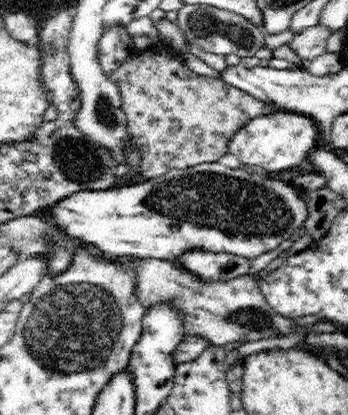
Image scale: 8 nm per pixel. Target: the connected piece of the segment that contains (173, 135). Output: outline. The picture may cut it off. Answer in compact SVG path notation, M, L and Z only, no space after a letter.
M146 50L136 56L133 57L133 61L125 61L125 65L121 65L117 73L105 74L111 81L117 81L117 87L121 89L120 94L125 97L123 110L129 119L129 134L133 135L133 141L136 141L137 147L141 149L141 175L145 180L159 177L170 169L215 163L227 153L229 140L249 121L278 110L275 104L261 101L241 90L232 89L220 78L193 72L190 65L184 65L181 60L173 59L173 55L169 53Z

